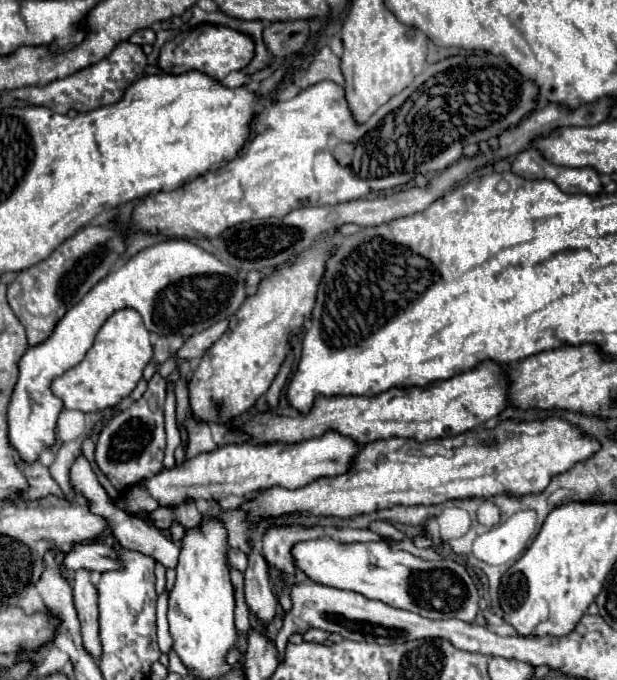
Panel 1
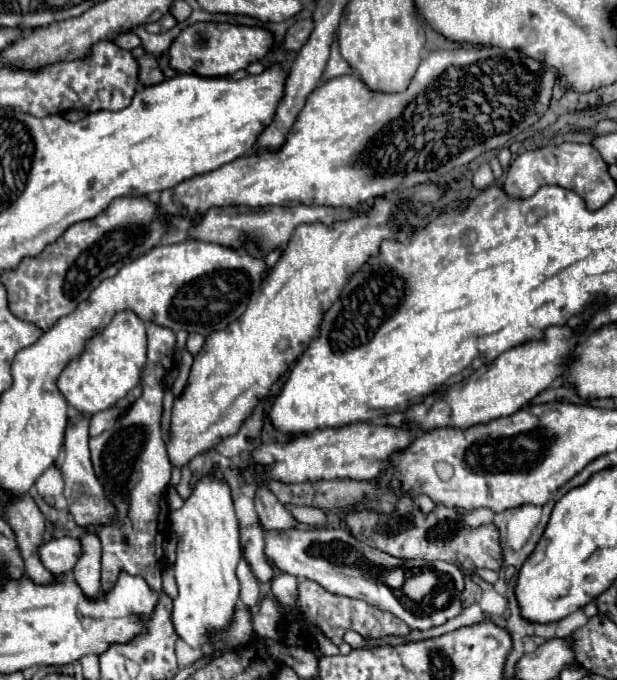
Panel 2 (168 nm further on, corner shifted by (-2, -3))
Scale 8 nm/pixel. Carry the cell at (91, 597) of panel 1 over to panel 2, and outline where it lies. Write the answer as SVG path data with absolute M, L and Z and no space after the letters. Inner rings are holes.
M84 531L78 541L82 553L72 569L74 579L86 595L100 595L100 539L96 533Z

